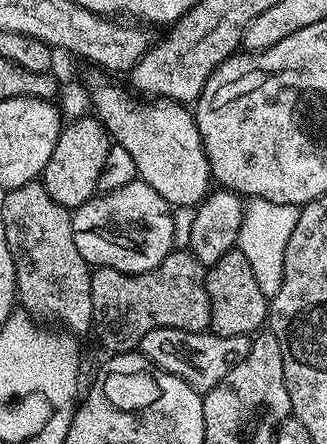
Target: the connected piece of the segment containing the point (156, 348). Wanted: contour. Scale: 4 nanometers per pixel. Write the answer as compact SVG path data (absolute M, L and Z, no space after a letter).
M151 328L147 336L143 336L139 353L157 369L167 372L171 376L179 376L191 388L204 392L215 388L243 356L249 351L250 335L219 336L212 332L192 334L183 332L179 328Z

